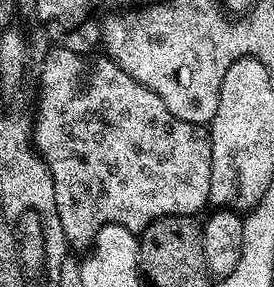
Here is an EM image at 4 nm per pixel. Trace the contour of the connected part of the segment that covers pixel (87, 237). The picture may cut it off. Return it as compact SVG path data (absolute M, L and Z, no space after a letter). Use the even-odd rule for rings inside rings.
M60 47L50 48L49 54L45 56L45 62L39 66L41 73L41 90L37 93L37 122L31 125L31 140L35 146L35 152L41 156L55 187L55 203L59 211L59 223L63 223L63 235L70 246L77 249L88 250L97 238L98 231L104 225L118 225L127 227L135 234L147 228L152 221L158 221L160 217L193 217L197 215L204 205L210 204L209 192L211 191L211 139L208 128L187 123L171 111L167 111L167 103L155 95L147 87L143 87L127 71L123 71L108 56L86 55L67 51Z

